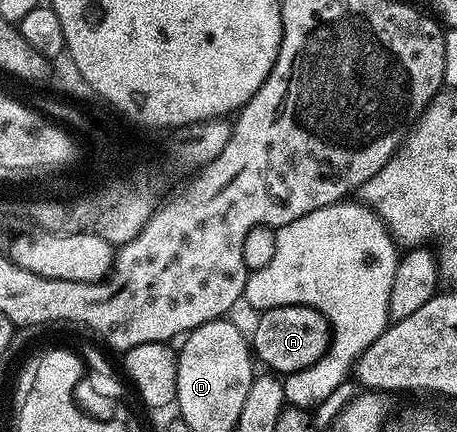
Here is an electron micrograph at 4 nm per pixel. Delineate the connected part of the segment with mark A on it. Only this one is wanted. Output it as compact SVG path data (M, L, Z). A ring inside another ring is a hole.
M287 305L286 307L274 307L265 309L260 314L258 325L250 336L250 349L255 360L264 364L265 370L276 375L297 373L322 359L322 355L328 351L328 343L332 339L332 330L328 320L317 309L311 309L305 305Z

